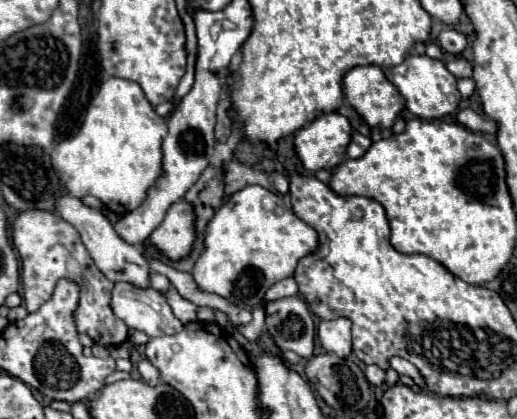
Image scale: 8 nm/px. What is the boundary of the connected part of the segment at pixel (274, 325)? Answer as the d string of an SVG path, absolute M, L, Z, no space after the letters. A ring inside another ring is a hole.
M286 297L266 305L266 325L282 351L294 351L308 359L314 351L314 319L300 297ZM296 315L292 321L290 317Z

